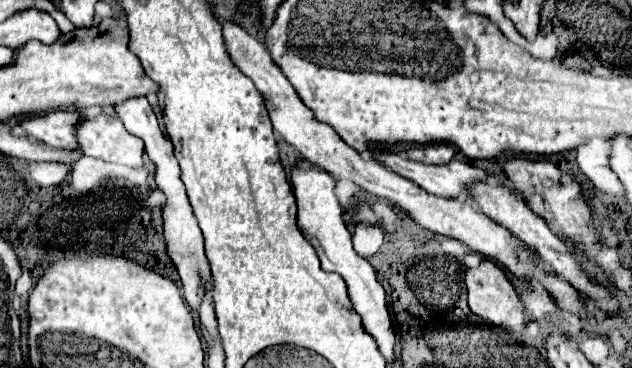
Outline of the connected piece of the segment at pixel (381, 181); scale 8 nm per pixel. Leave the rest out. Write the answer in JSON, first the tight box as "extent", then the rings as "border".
{"extent":[222,22,596,326],"border":[[[222,22],[224,26],[224,40],[226,40],[226,48],[228,54],[232,56],[232,60],[236,62],[236,66],[254,80],[256,90],[262,94],[266,110],[270,112],[270,120],[274,130],[292,146],[298,148],[298,152],[302,154],[302,158],[306,158],[308,162],[324,168],[326,172],[330,172],[334,178],[348,178],[352,180],[356,186],[360,186],[362,190],[366,190],[372,196],[378,198],[386,198],[390,204],[398,206],[402,212],[406,212],[416,224],[420,224],[426,230],[432,230],[436,234],[442,236],[450,236],[456,238],[460,242],[464,242],[466,246],[470,246],[470,250],[488,256],[492,260],[502,262],[512,274],[516,274],[518,278],[524,278],[526,274],[532,276],[534,280],[538,280],[558,302],[560,308],[568,310],[570,314],[576,314],[578,318],[586,320],[588,324],[596,326],[594,314],[588,312],[584,308],[584,304],[578,298],[578,292],[572,284],[564,282],[560,276],[552,274],[552,272],[544,272],[544,268],[540,268],[536,264],[536,256],[530,258],[530,262],[520,262],[516,258],[516,250],[524,248],[524,244],[514,238],[506,228],[500,228],[500,224],[488,220],[488,216],[484,216],[482,212],[474,210],[468,198],[440,198],[440,196],[432,196],[428,192],[424,192],[420,186],[412,184],[410,180],[404,180],[402,176],[396,176],[392,170],[384,168],[382,164],[378,164],[372,156],[356,152],[354,148],[350,148],[344,140],[340,140],[340,136],[336,136],[336,132],[324,124],[318,122],[312,114],[312,110],[308,106],[302,104],[300,96],[296,94],[296,90],[292,88],[292,84],[288,82],[288,78],[282,74],[282,70],[276,66],[276,62],[272,60],[272,56],[268,54],[266,46],[262,42],[258,42],[254,36],[250,36],[246,30],[242,30],[240,26],[232,24],[232,22]]]}

